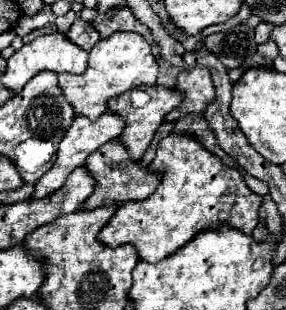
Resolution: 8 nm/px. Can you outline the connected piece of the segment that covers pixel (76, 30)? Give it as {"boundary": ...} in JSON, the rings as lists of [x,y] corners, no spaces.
{"boundary":[[[77,18],[77,20],[71,24],[71,28],[69,28],[69,32],[67,32],[67,38],[69,38],[71,42],[79,44],[79,46],[81,46],[83,50],[87,50],[87,52],[101,40],[101,36],[95,32],[95,28],[93,28],[89,22],[81,20],[81,18]]]}

